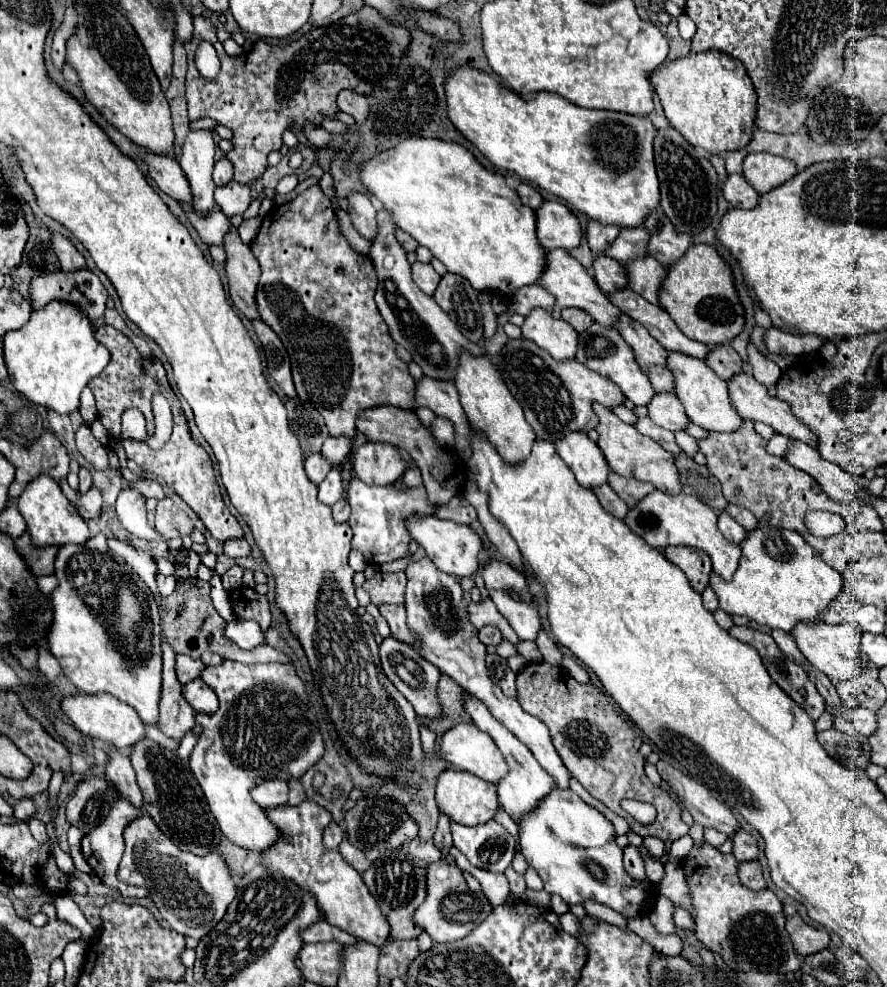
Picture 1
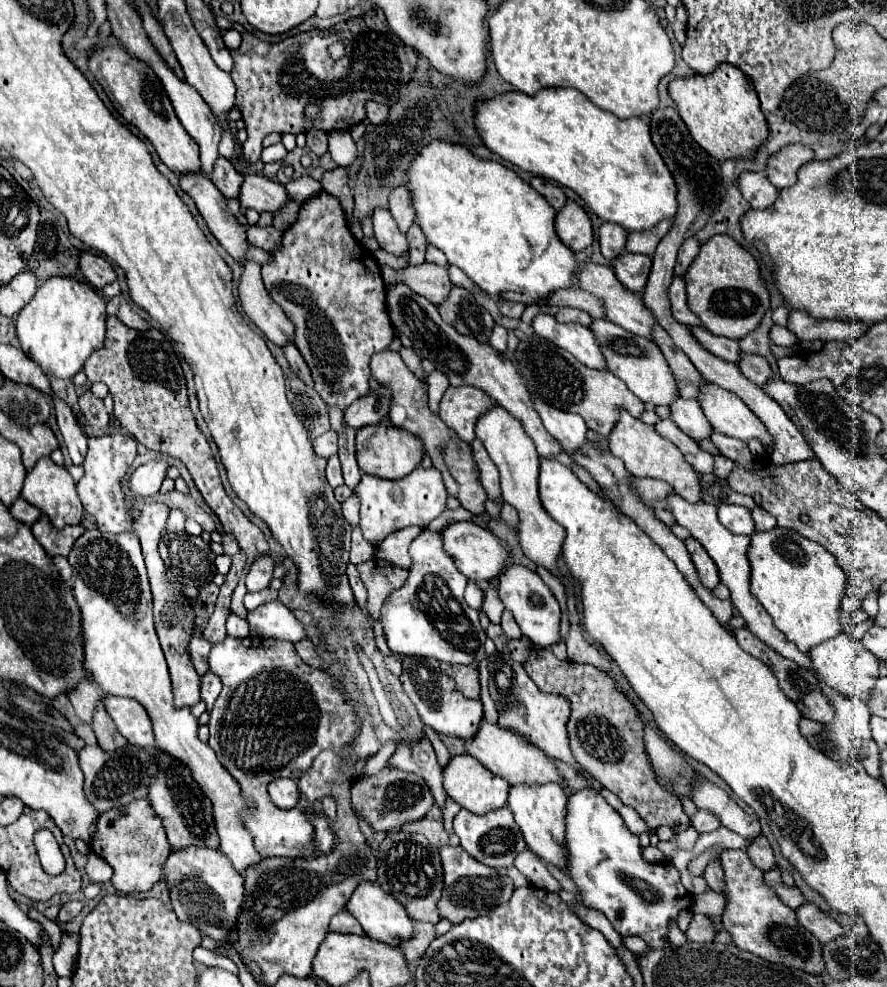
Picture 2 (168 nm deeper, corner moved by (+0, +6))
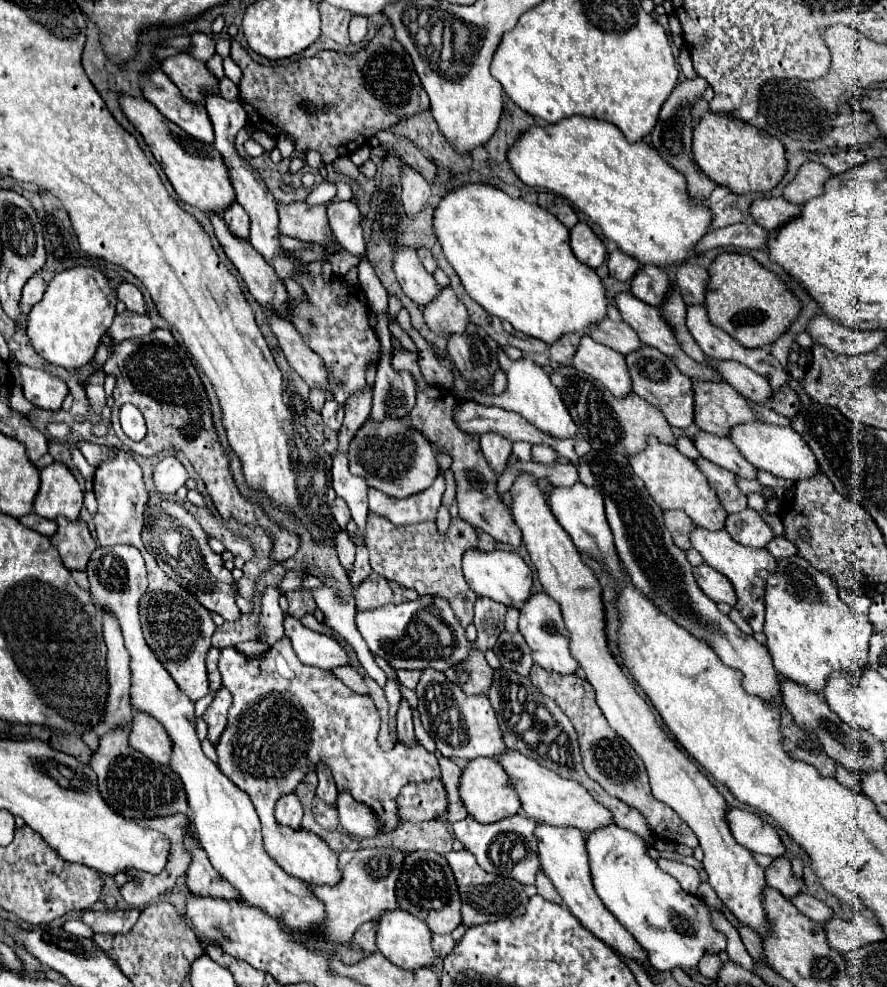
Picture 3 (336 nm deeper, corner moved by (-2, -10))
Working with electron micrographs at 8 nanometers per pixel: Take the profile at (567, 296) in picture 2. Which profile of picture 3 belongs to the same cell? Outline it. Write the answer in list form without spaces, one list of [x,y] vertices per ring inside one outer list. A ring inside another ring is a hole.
[[[611,318],[603,320],[587,334],[591,334],[591,338],[599,340],[601,344],[605,344],[621,354],[631,354],[631,352],[637,352],[639,348],[643,348],[643,342],[639,340],[639,336],[635,334],[635,330],[629,324],[615,322]]]

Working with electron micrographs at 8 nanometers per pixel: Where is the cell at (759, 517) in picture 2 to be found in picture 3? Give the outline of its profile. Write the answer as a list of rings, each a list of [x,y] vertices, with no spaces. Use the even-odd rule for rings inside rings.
[[[777,536],[777,540],[771,540],[771,544],[767,544],[767,552],[773,554],[777,560],[781,560],[781,558],[787,558],[787,556],[795,556],[797,546],[791,544],[787,538]]]

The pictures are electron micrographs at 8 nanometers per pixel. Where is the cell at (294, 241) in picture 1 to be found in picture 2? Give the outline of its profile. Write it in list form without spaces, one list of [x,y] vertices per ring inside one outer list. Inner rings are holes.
[[[321,190],[301,204],[297,220],[283,232],[281,246],[271,252],[269,264],[263,264],[263,282],[269,296],[283,308],[285,316],[293,320],[293,344],[309,366],[321,400],[329,408],[345,412],[355,400],[367,396],[369,360],[375,352],[389,348],[395,338],[395,330],[385,306],[385,282],[381,268],[373,254],[349,232],[345,212],[333,194]]]

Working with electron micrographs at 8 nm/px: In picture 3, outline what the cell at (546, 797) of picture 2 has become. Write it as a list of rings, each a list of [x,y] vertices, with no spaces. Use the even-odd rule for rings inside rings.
[[[537,824],[535,836],[539,840],[539,860],[541,868],[547,874],[547,878],[553,882],[555,890],[561,894],[567,908],[573,912],[573,916],[599,940],[603,940],[609,948],[613,948],[619,956],[635,960],[639,966],[647,966],[649,958],[647,952],[635,944],[635,938],[617,922],[617,918],[603,906],[599,900],[593,882],[591,882],[591,870],[589,870],[589,856],[585,848],[585,836],[583,832],[575,828],[555,828],[549,824]]]

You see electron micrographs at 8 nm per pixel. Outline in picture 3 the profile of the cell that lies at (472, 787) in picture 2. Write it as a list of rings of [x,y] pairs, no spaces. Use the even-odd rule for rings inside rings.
[[[481,756],[477,760],[471,760],[469,766],[463,770],[459,792],[461,792],[461,798],[467,806],[467,812],[483,824],[499,822],[499,820],[503,820],[507,816],[513,816],[521,810],[521,800],[517,796],[515,788],[511,786],[507,772],[503,772],[503,766],[499,764],[497,758]]]

